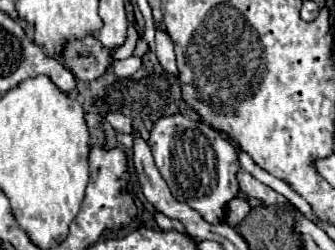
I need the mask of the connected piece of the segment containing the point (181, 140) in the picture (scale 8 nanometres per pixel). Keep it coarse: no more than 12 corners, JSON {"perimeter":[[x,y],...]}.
{"perimeter":[[197,119],[155,121],[171,195],[207,223],[239,195],[233,145]]}

